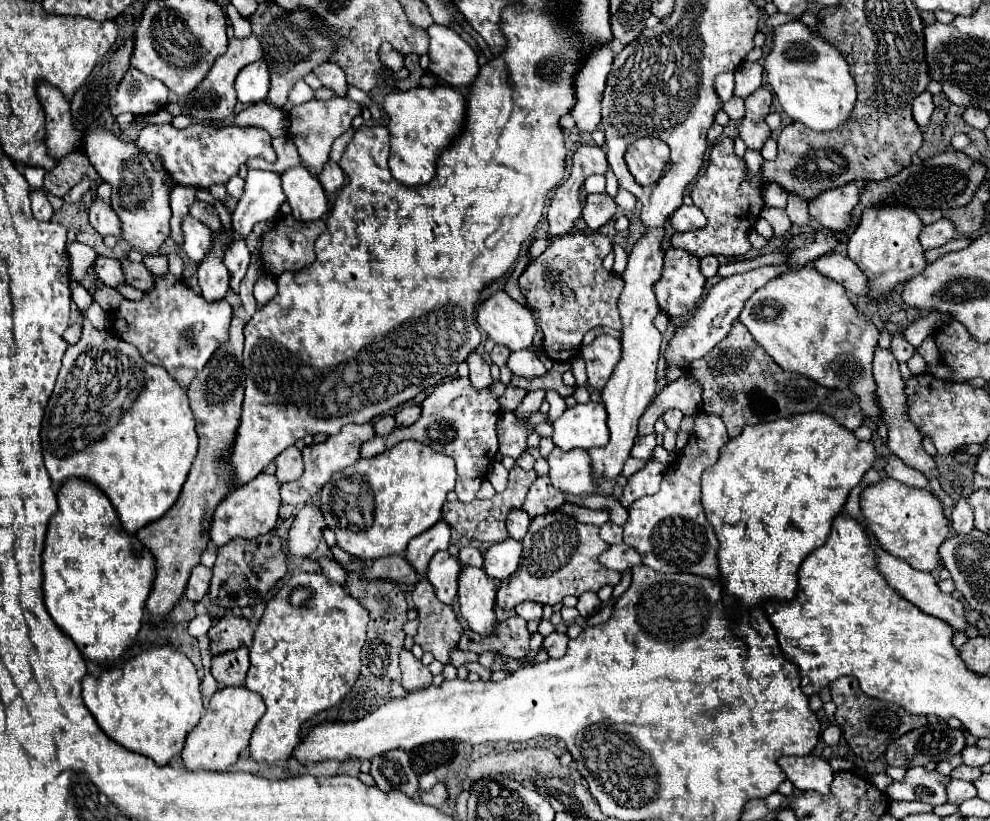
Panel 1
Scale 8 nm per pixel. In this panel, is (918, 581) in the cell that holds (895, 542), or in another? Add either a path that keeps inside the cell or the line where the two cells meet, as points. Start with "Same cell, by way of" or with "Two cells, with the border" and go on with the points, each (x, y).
Two cells, with the border (870, 535), (890, 555), (903, 559), (914, 569), (932, 573)

